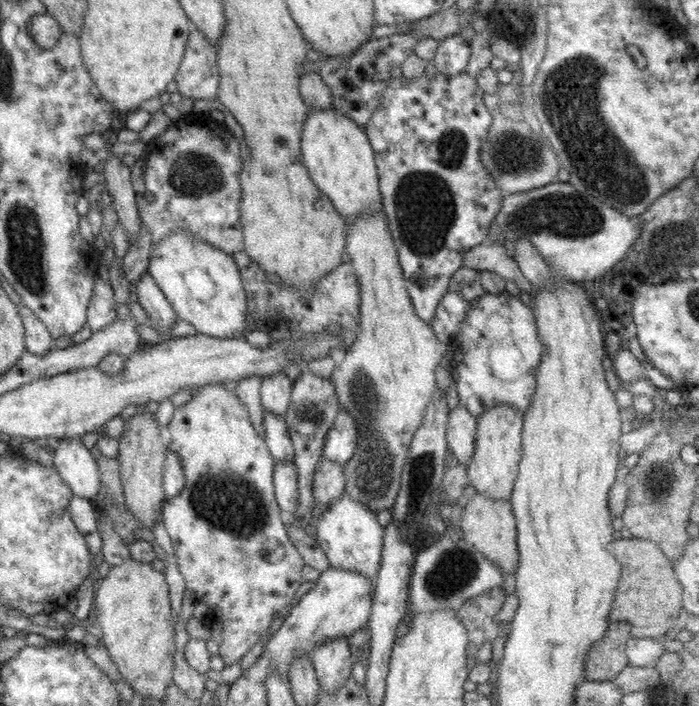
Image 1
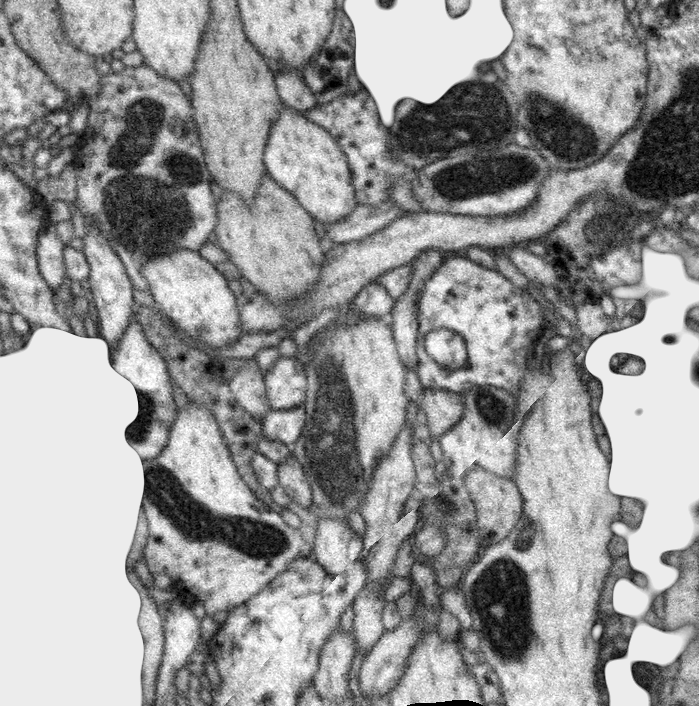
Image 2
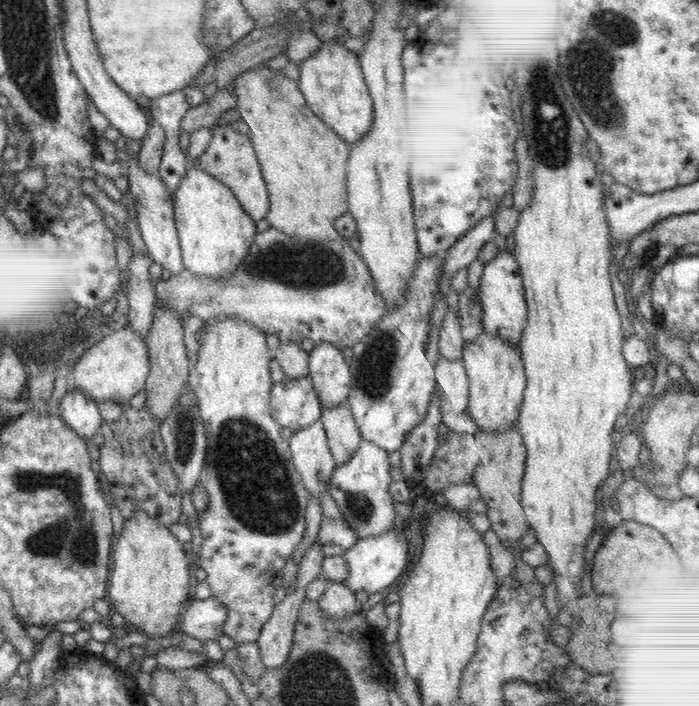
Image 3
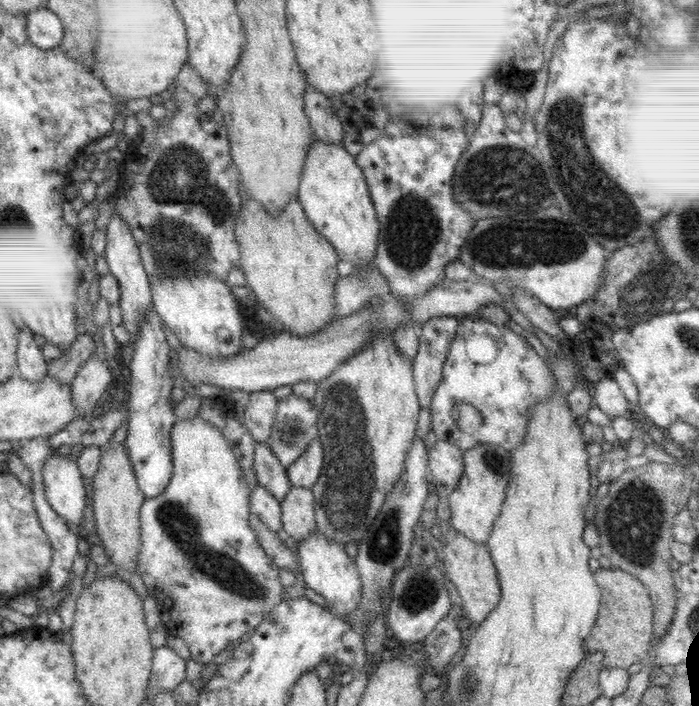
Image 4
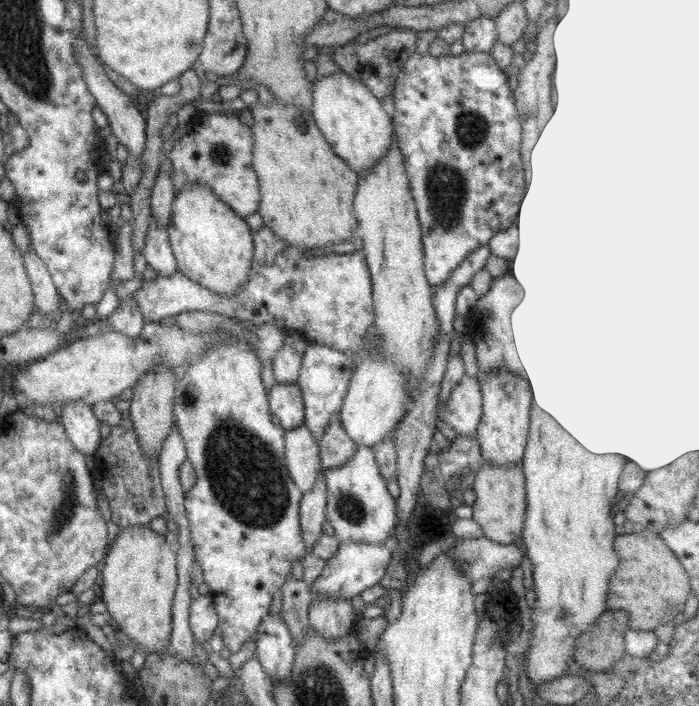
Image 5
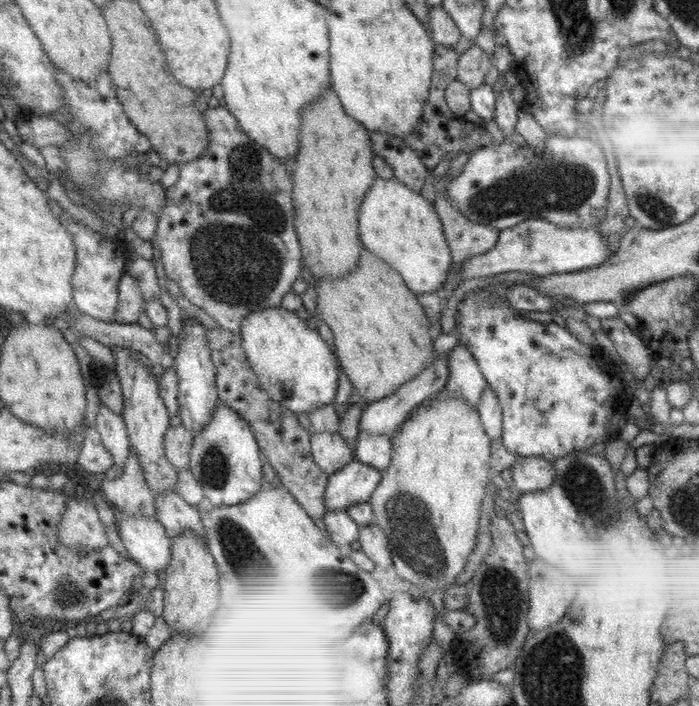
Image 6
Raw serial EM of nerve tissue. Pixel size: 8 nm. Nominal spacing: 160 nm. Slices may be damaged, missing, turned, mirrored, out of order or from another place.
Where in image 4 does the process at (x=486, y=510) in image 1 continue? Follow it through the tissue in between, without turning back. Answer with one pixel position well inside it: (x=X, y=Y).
(x=468, y=565)

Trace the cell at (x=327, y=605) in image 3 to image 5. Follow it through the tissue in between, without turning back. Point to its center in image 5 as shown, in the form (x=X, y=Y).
(x=331, y=618)

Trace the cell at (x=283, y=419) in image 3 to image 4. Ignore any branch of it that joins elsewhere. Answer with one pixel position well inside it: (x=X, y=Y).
(x=270, y=473)

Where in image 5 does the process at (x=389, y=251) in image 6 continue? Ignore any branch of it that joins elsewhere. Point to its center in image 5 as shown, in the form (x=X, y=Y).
(x=354, y=122)

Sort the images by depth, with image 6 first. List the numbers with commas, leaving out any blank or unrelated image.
6, 2, 4, 1, 5, 3

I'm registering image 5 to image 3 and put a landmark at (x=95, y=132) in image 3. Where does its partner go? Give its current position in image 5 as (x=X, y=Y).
(x=89, y=123)

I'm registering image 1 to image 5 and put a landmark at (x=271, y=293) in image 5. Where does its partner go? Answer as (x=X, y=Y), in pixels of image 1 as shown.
(x=257, y=311)

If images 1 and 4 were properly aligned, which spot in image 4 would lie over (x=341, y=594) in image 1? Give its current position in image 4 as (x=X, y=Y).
(x=314, y=607)

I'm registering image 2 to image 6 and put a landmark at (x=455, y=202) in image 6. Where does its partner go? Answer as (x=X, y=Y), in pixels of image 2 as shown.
(x=365, y=148)

